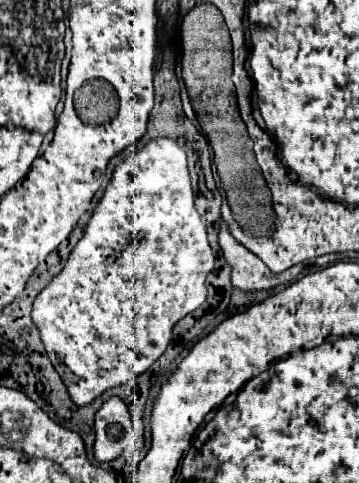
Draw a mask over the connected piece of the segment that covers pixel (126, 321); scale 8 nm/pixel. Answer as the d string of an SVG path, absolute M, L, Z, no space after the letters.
M152 139L116 167L112 183L66 267L34 301L32 321L74 405L84 407L104 391L124 385L148 371L166 351L172 339L172 327L206 301L204 281L214 269L214 261L216 255L208 245L206 225L194 207L184 149L172 139Z

